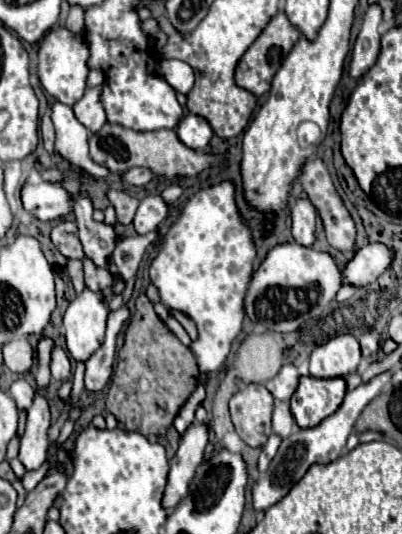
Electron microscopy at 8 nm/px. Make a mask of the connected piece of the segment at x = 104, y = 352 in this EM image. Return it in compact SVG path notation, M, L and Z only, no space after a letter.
M128 308L109 311L105 338L100 348L87 360L87 371L84 375L84 386L89 392L99 392L107 385L112 375L112 366L117 351L116 340L122 326L131 314Z

